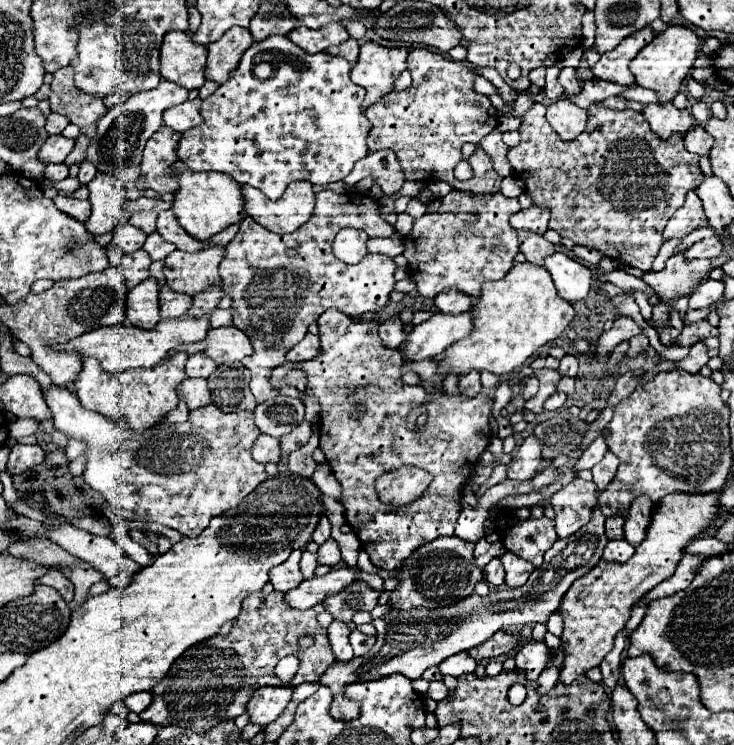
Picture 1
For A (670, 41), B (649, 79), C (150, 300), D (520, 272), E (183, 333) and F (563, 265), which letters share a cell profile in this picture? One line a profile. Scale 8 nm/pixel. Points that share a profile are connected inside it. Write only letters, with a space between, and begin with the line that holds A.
A B
C
D
E
F

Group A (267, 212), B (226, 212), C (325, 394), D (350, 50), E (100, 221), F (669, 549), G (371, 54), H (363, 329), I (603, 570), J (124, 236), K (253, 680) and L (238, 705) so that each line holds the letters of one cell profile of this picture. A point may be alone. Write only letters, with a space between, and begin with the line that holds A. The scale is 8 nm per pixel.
A
B
C H
D
E
F I
G
J
K L

